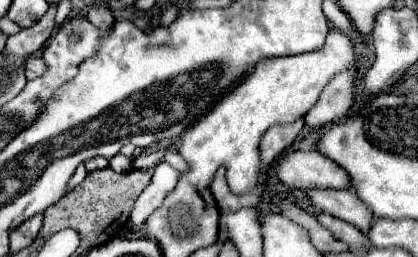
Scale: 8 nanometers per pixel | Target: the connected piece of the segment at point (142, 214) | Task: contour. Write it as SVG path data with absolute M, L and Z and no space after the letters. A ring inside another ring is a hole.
M165 161L155 167L149 187L135 201L135 207L133 207L133 213L131 213L131 227L139 227L147 221L149 213L153 213L153 207L157 207L157 203L163 201L171 193L179 177L179 171L173 169Z

